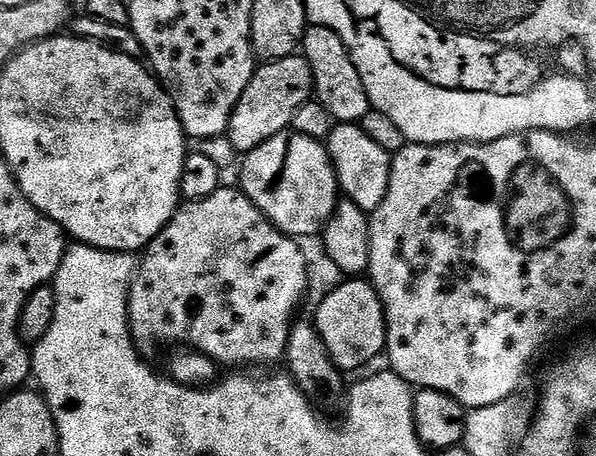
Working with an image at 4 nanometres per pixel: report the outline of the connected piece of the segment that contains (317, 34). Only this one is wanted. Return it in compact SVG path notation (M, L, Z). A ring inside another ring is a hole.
M309 26L304 33L302 54L312 70L312 85L318 102L332 114L336 123L359 124L360 119L366 117L370 104L362 77L358 77L358 69L342 37L325 27Z

